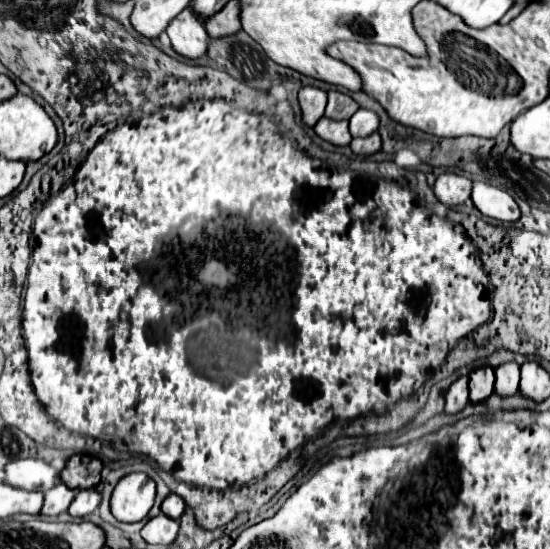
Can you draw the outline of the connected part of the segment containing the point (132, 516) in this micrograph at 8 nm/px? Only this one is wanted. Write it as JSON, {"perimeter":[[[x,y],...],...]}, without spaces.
{"perimeter":[[[132,472],[114,488],[110,508],[118,522],[140,522],[154,506],[154,498],[156,482],[144,472]]]}

